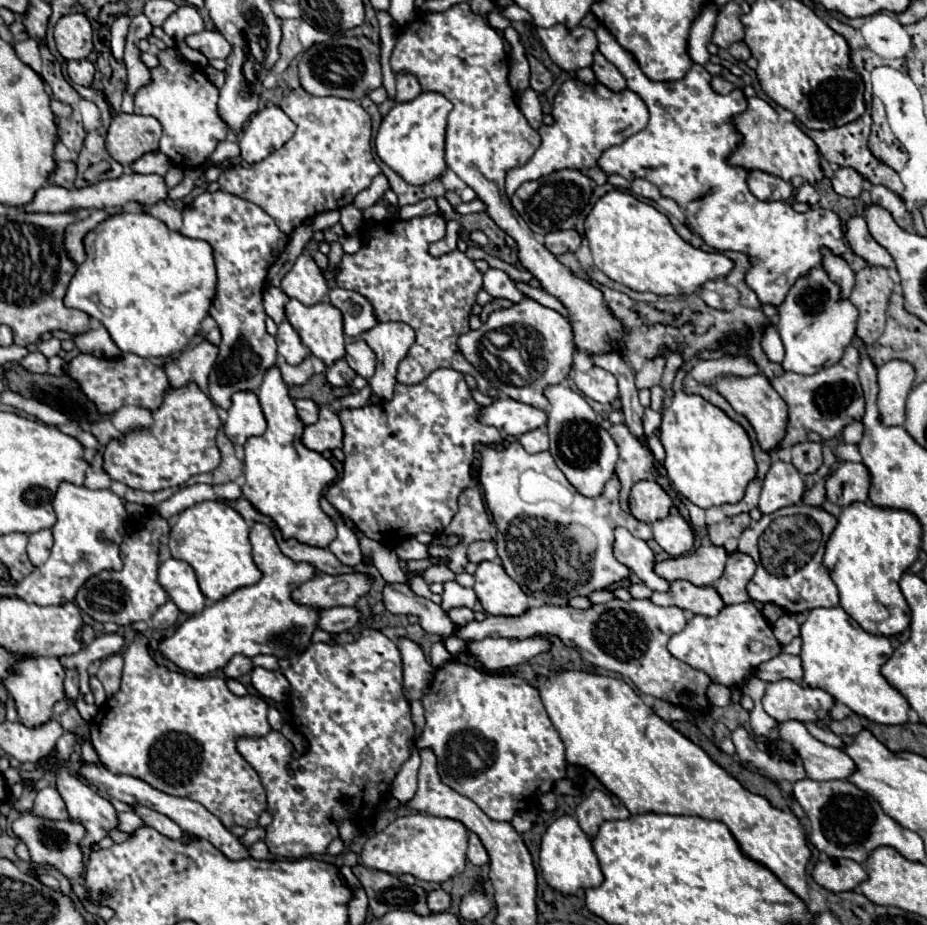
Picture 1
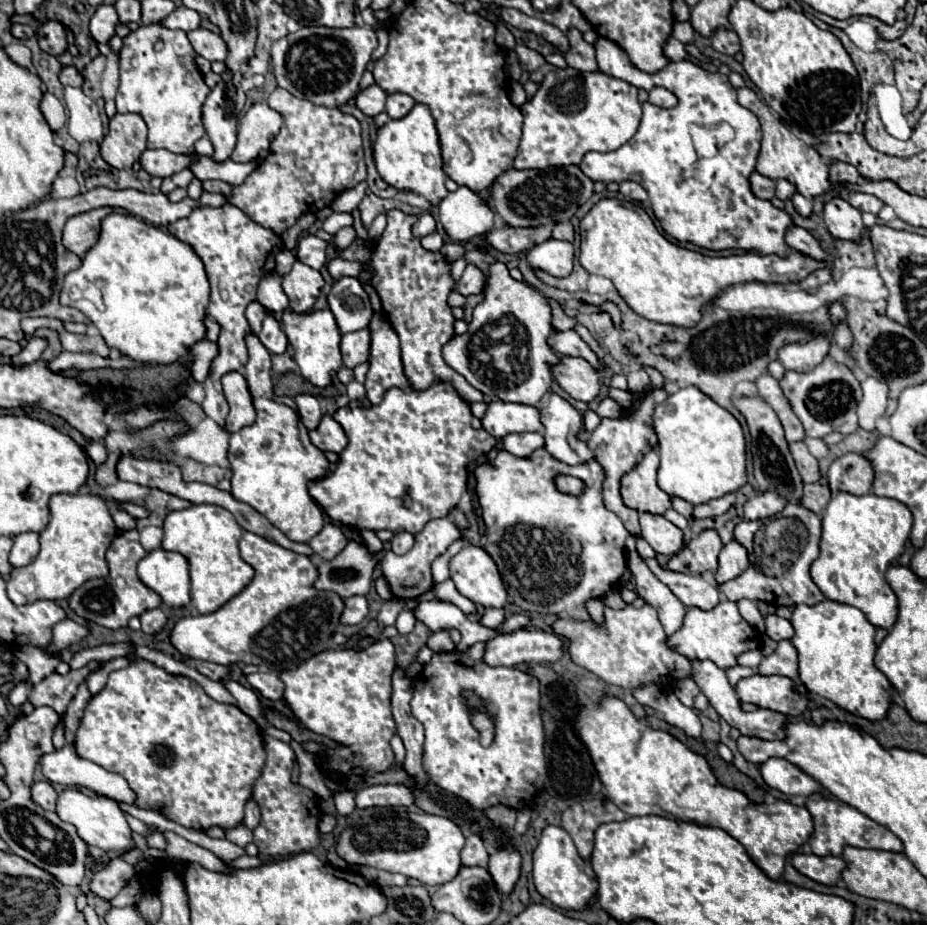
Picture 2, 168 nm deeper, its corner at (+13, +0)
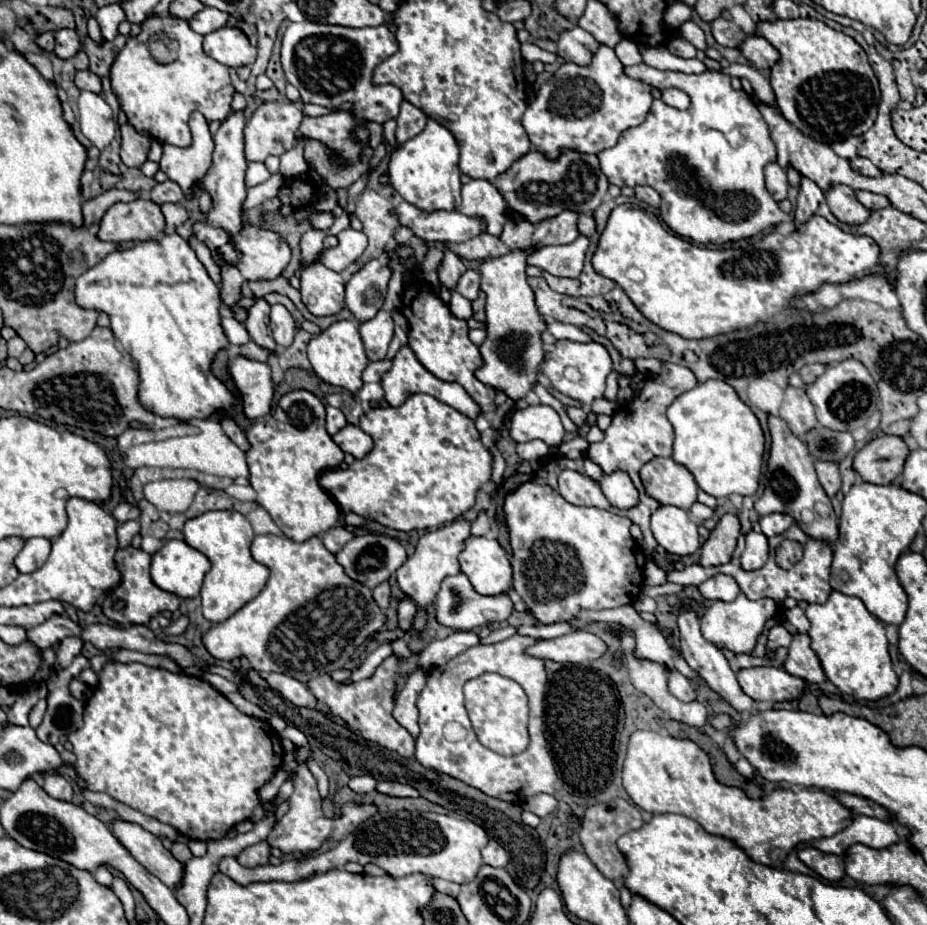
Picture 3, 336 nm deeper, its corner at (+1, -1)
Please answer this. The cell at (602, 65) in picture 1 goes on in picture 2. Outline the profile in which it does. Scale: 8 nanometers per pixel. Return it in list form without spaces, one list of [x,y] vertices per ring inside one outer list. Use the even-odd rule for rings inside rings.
[[[569,29],[567,39],[569,39],[569,49],[561,53],[567,65],[579,71],[597,71],[599,67],[595,61],[595,47],[583,39],[581,31]]]

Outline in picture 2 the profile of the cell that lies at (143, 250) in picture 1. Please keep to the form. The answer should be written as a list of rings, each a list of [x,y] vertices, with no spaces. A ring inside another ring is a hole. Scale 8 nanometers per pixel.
[[[113,213],[103,221],[101,237],[83,259],[83,265],[65,275],[61,303],[85,313],[111,349],[119,349],[137,363],[171,365],[187,357],[191,347],[207,333],[203,319],[209,303],[209,281],[201,259],[187,243],[133,215]]]

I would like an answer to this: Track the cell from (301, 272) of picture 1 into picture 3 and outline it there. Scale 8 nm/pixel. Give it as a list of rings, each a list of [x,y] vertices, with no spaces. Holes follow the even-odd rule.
[[[321,262],[309,264],[301,272],[301,300],[313,316],[331,316],[343,308],[345,280]]]

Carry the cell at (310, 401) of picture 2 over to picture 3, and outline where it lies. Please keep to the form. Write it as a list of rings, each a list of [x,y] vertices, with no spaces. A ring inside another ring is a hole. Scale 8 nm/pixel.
[[[325,404],[325,412],[327,412],[327,418],[325,418],[327,420],[327,432],[333,436],[337,430],[341,430],[347,424],[347,420],[339,408],[333,408],[329,404]]]

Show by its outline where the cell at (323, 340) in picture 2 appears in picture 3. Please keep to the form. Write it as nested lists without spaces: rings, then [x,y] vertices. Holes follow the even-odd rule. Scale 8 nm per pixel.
[[[337,320],[327,330],[323,330],[319,336],[311,338],[307,344],[307,358],[313,366],[313,372],[327,384],[341,386],[349,392],[357,392],[361,388],[361,372],[367,366],[367,356],[363,350],[363,342],[359,336],[359,330],[351,320]]]

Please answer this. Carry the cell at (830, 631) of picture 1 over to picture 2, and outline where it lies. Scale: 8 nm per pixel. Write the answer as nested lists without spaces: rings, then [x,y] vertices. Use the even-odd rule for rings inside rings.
[[[823,599],[813,607],[797,605],[791,623],[795,627],[791,643],[799,653],[799,677],[803,685],[853,715],[869,721],[883,719],[891,703],[891,683],[873,663],[877,649],[873,641],[875,627],[867,617],[857,607]]]

